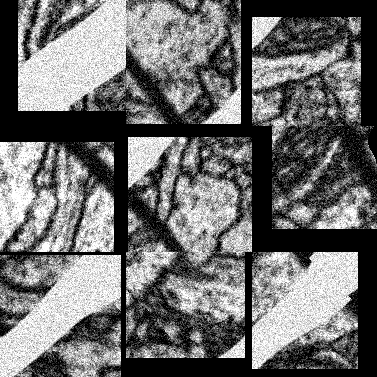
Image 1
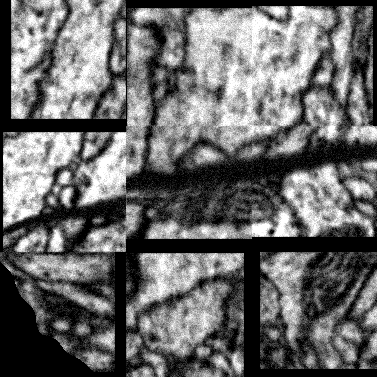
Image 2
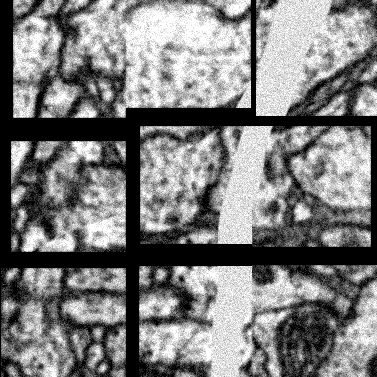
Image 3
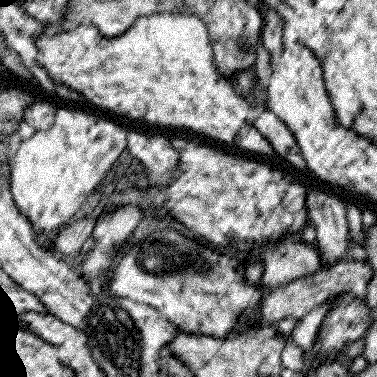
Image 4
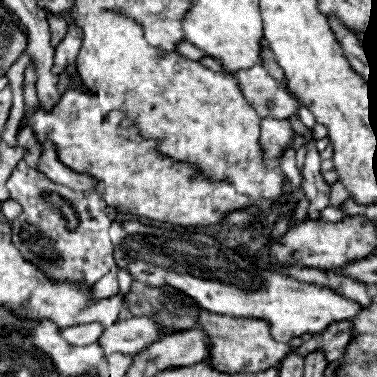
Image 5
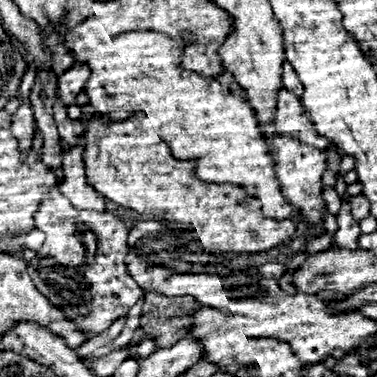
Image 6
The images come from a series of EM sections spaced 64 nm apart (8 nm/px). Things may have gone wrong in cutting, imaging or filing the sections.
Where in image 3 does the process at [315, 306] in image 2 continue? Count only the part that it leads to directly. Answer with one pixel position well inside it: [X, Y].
[298, 339]

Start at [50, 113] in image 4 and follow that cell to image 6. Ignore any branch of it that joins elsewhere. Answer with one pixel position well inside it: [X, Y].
[2, 121]

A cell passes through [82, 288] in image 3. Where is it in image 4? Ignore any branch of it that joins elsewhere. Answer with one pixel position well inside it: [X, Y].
[282, 263]

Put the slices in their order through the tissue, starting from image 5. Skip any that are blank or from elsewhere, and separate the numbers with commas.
5, 6, 1, 2, 4, 3

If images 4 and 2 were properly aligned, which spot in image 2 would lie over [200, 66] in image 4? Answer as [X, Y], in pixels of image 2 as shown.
[194, 65]

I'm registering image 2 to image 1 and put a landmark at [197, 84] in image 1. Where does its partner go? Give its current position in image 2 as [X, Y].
[297, 104]

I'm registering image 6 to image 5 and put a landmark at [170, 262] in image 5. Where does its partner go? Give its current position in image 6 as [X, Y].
[190, 264]

